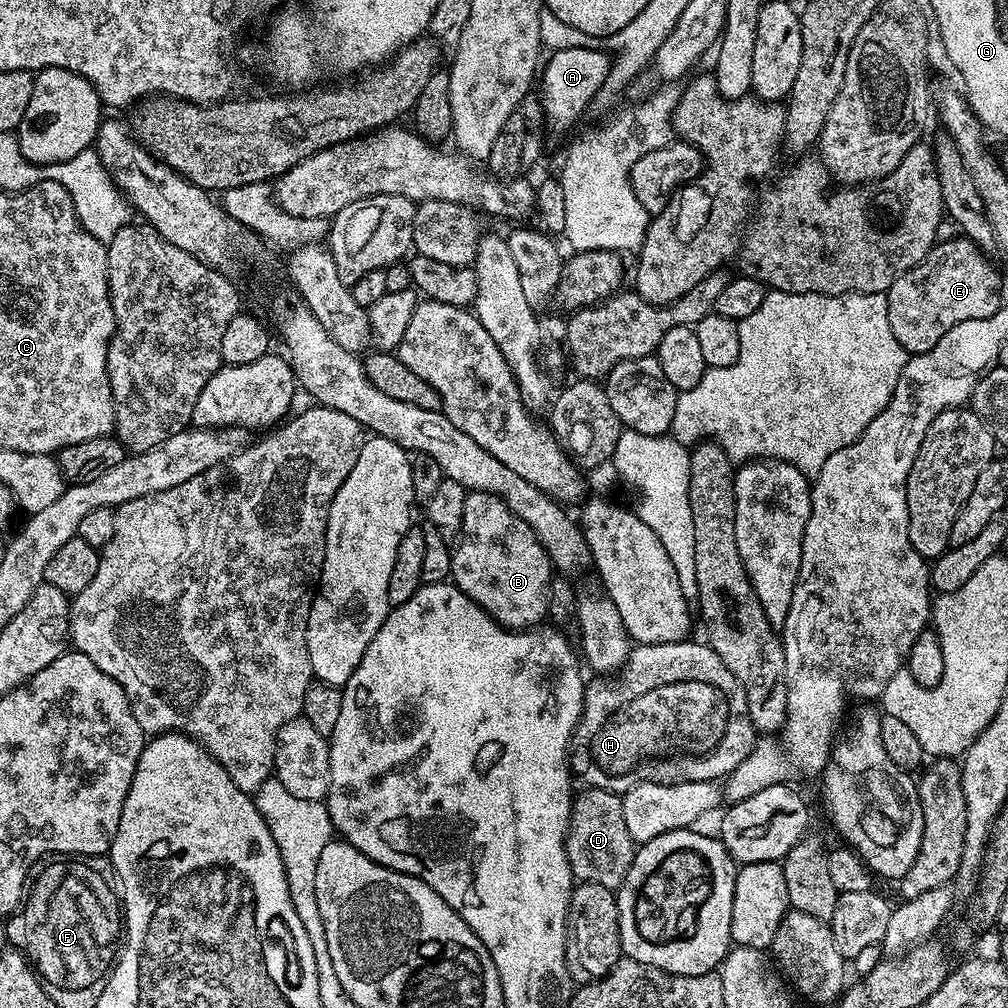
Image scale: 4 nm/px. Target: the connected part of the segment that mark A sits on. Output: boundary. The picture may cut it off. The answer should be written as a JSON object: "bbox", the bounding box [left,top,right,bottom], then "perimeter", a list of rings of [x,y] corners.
{"bbox":[538,46,610,131],"perimeter":[[[587,46],[557,48],[549,55],[552,56],[549,60],[547,57],[543,61],[542,71],[538,76],[538,99],[549,129],[566,131],[587,110],[588,103],[599,94],[604,80],[606,84],[610,76],[610,56],[605,52]]]}

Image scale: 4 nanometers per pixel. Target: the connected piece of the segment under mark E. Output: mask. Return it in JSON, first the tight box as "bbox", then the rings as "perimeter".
{"bbox":[887,239,1002,354],"perimeter":[[[959,239],[933,244],[924,261],[902,273],[887,290],[890,330],[909,354],[930,350],[950,326],[970,318],[990,318],[1002,306],[995,266],[975,242]]]}

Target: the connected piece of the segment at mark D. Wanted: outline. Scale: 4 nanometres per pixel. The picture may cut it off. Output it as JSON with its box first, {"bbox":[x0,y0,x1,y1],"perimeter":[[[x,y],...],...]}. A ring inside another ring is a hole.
{"bbox":[564,787,638,889],"perimeter":[[[585,787],[583,791],[572,801],[570,826],[564,843],[573,877],[586,884],[619,889],[634,862],[638,847],[626,828],[622,799],[604,788]]]}

